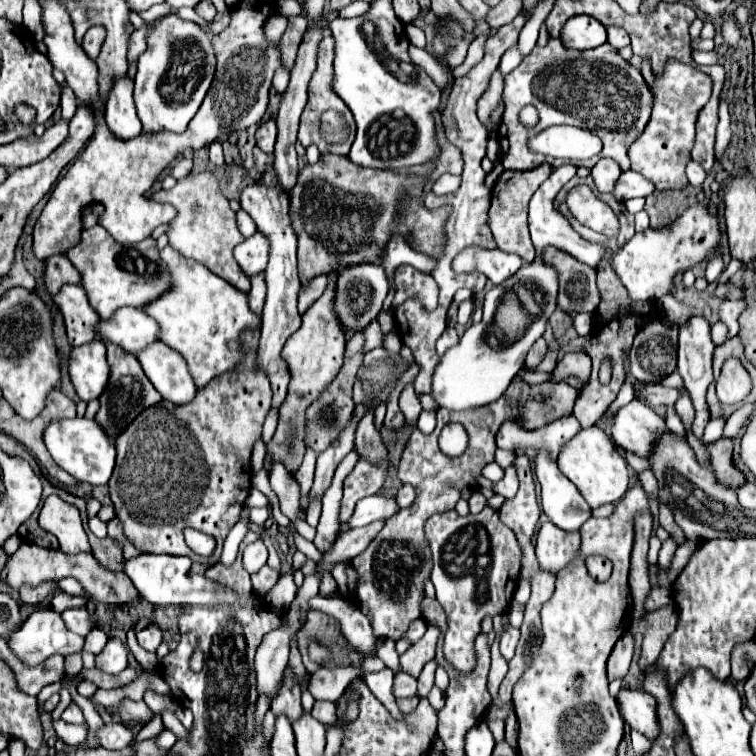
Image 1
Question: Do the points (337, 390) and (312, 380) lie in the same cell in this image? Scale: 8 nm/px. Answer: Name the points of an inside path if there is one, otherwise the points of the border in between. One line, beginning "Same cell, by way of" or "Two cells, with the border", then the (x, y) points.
Two cells, with the border (307, 447), (304, 443), (306, 409), (340, 372), (344, 359)

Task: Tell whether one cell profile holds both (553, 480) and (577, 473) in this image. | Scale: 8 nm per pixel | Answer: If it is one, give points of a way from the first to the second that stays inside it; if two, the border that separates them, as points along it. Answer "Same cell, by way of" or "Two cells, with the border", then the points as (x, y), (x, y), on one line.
Two cells, with the border (556, 455), (560, 471), (578, 488), (582, 497), (584, 497), (593, 510)

